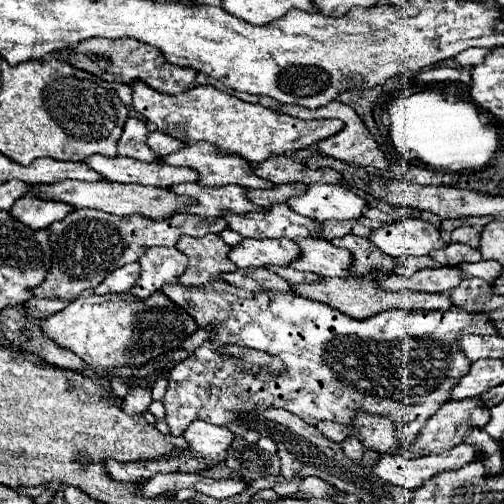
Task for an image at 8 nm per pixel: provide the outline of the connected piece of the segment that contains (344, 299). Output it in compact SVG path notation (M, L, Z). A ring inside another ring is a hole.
M324 278L322 282L314 282L314 284L298 284L294 286L294 290L298 294L304 294L304 298L310 300L320 300L322 304L328 304L332 308L336 308L338 312L356 318L356 320L364 320L370 318L374 314L380 314L384 310L440 310L446 312L452 308L452 300L450 294L426 294L426 292L412 292L412 290L404 290L404 292L390 292L390 290L382 290L372 278Z

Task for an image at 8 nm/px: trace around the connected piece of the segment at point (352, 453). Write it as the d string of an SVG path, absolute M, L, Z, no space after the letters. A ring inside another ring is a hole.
M348 436L348 438L342 442L342 450L344 450L344 454L346 454L348 458L352 458L354 462L360 462L362 454L366 452L362 440L356 438L356 436Z

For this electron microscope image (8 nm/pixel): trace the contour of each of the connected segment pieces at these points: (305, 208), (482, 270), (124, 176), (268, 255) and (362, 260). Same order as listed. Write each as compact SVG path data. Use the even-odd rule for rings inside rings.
M312 184L304 196L292 198L288 206L316 222L362 218L364 210L368 210L364 198L338 184Z
M474 262L474 264L460 264L462 272L466 276L474 276L474 278L482 278L486 282L494 282L496 276L500 276L502 266L496 262Z
M90 156L84 160L90 168L110 182L142 184L142 186L176 186L182 182L196 182L198 176L192 168L172 168L168 164L146 164L134 158L104 158Z
M244 238L230 250L230 260L238 268L262 268L268 264L290 266L292 260L300 258L300 248L292 240L248 240Z
M348 234L348 236L332 240L332 244L352 252L352 256L354 256L352 270L358 272L360 276L366 276L372 268L386 268L388 272L394 270L394 258L380 252L380 248L376 248L368 238Z

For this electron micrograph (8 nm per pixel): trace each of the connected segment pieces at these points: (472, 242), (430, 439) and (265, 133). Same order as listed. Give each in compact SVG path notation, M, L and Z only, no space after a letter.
M460 226L452 232L452 242L460 242L460 244L468 244L472 248L480 246L480 230L474 226Z
M480 398L452 400L446 402L424 426L416 444L410 446L410 452L430 454L444 452L468 436L470 428L484 428L490 422L490 410Z
M136 80L130 84L132 88L132 102L134 108L148 120L152 122L160 132L170 134L172 138L182 140L184 144L194 144L194 142L210 142L214 146L218 146L222 152L230 152L230 154L240 154L244 156L248 162L258 164L270 156L276 154L288 154L288 152L296 152L302 148L308 148L324 138L330 138L332 134L342 130L342 122L340 120L300 120L300 118L292 118L288 114L282 112L272 112L270 108L264 108L262 104L248 104L236 96L230 96L228 92L220 92L214 86L194 86L188 92L182 94L162 94L158 90L152 90L150 86L146 86L144 82Z

